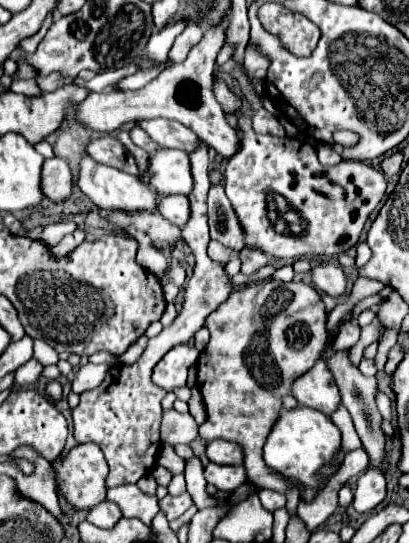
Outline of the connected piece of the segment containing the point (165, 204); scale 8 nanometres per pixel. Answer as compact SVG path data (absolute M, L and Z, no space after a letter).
M158 196L158 208L156 208L166 220L174 222L176 226L184 226L190 216L190 206L186 196Z

